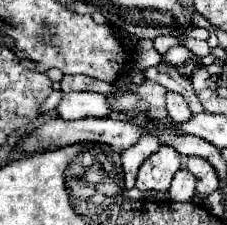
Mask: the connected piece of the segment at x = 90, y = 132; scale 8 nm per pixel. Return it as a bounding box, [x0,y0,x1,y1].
[19,116,145,152]

